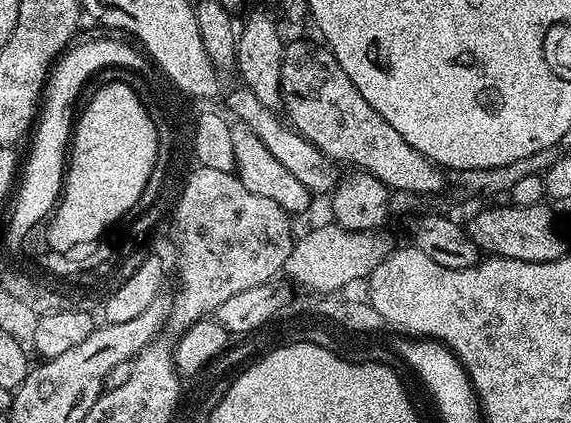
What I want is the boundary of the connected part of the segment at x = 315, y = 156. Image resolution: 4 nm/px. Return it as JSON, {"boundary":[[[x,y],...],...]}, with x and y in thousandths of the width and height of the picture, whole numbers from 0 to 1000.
{"boundary":[[[427,208],[408,213],[401,222],[401,260],[399,267],[410,281],[415,277],[420,296],[440,303],[440,312],[447,312],[447,322],[454,322],[454,331],[461,331],[461,340],[475,359],[475,369],[482,369],[482,378],[489,378],[489,388],[496,388],[496,397],[503,397],[503,407],[510,407],[510,416],[517,416],[517,426],[524,426],[524,435],[531,435],[550,461],[569,456],[574,461],[588,442],[594,411],[583,404],[587,400],[583,376],[573,371],[566,359],[559,359],[559,350],[552,350],[552,340],[539,336],[511,298],[504,293],[490,298],[483,274],[478,272],[483,267],[473,251],[461,246],[461,236],[454,236],[454,227],[447,227],[438,213]]]}

